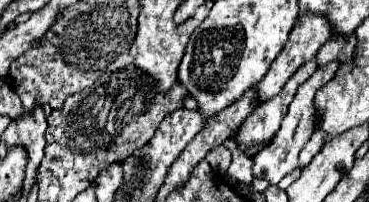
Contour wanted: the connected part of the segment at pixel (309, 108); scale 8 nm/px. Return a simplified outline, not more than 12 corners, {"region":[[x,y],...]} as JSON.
{"region":[[317,68],[299,86],[275,142],[253,158],[254,178],[279,184],[299,166],[315,126],[313,96],[335,76]]}

